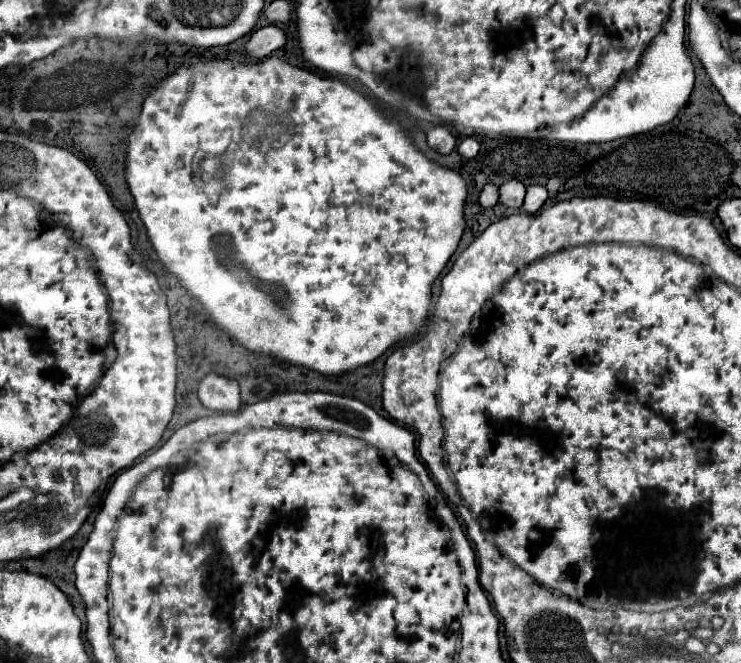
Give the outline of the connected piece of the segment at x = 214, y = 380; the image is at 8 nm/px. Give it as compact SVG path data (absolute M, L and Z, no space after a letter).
M208 374L200 382L198 398L208 410L214 412L236 412L242 404L238 382L218 374Z

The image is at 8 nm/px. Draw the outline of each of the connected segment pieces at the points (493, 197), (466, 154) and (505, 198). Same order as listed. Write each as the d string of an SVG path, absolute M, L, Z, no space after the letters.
M486 184L484 190L482 190L482 194L480 194L480 198L478 198L478 204L480 204L482 208L492 208L492 206L496 206L496 204L498 204L498 186Z
M464 138L460 144L458 144L458 152L460 152L460 156L462 158L466 158L466 160L470 160L470 158L474 158L476 154L478 154L478 142L474 140L474 138Z
M510 180L500 186L500 202L506 208L520 208L524 202L524 192L526 192L526 188L522 182Z

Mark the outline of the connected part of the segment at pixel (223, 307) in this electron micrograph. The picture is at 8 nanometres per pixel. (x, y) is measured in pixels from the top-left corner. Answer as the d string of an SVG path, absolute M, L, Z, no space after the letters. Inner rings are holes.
M274 56L256 64L214 60L192 68L180 68L164 78L144 100L136 128L128 138L126 180L148 230L148 238L156 250L154 262L162 266L165 277L174 274L186 292L202 304L208 318L244 348L306 366L326 376L338 376L346 370L370 364L392 344L420 330L428 316L432 282L458 248L466 226L466 182L458 172L428 160L396 122L386 120L382 110L348 88L343 81L294 68ZM222 154L232 154L232 168L220 168L216 174L202 172L200 164L206 158Z

